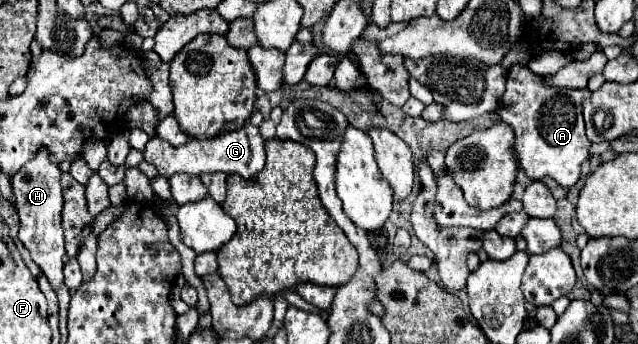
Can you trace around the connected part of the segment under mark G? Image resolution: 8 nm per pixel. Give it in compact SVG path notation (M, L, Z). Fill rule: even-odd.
M245 123L237 131L221 131L221 135L215 135L213 139L189 139L181 147L169 147L167 141L155 137L145 145L145 161L151 163L161 177L169 179L175 173L187 173L187 175L203 175L203 173L237 173L245 179L257 175L261 167L265 165L265 149L263 149L263 137L257 127Z

